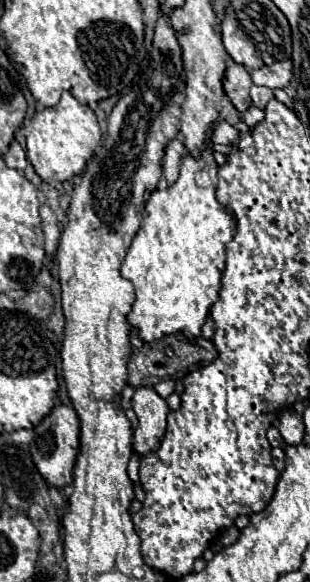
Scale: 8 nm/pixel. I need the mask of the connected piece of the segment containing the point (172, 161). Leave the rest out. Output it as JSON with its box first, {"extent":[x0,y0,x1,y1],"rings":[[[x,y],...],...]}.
{"extent":[163,138,187,184],"rings":[[[173,138],[173,140],[165,146],[165,156],[163,156],[163,178],[167,180],[167,184],[173,184],[173,182],[177,180],[183,152],[187,152],[187,148],[185,148],[185,144],[183,144],[179,138]]]}

